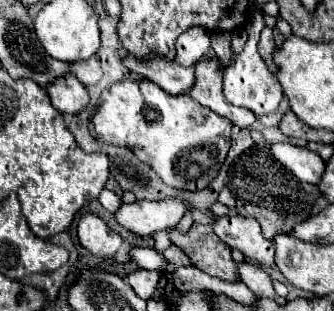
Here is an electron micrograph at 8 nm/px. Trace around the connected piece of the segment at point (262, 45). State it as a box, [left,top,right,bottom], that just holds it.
[258,27,277,74]

